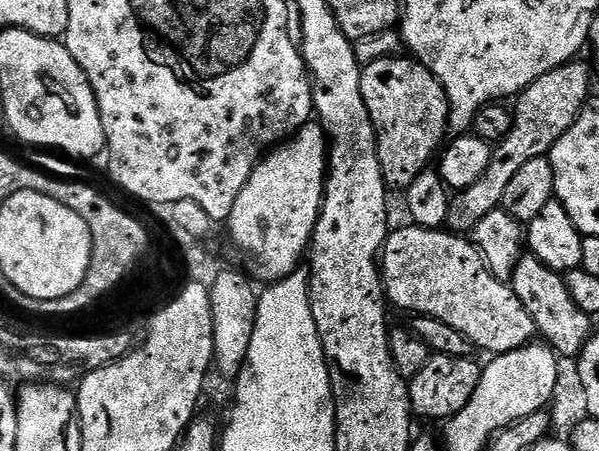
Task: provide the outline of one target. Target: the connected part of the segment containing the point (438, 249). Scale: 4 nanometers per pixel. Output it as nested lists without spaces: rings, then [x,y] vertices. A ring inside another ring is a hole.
[[[409,224],[402,230],[394,229],[385,240],[381,249],[379,265],[381,281],[385,288],[386,299],[393,302],[401,310],[410,310],[410,315],[431,316],[435,320],[443,320],[443,324],[451,324],[455,332],[463,332],[467,341],[473,343],[478,351],[490,350],[490,355],[506,354],[530,345],[534,341],[537,329],[527,316],[523,304],[519,304],[519,296],[515,296],[509,282],[500,282],[485,267],[481,253],[468,237],[445,228],[430,228],[425,224]]]

